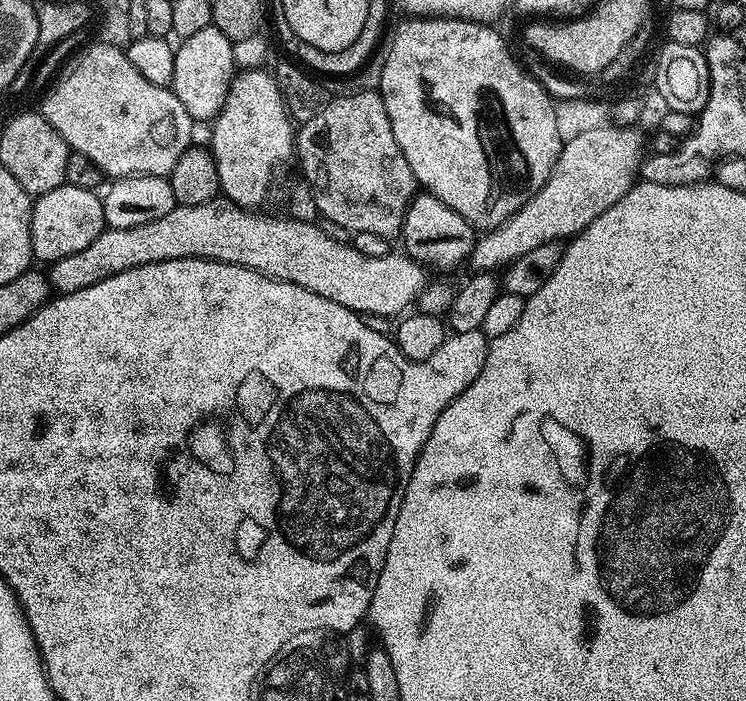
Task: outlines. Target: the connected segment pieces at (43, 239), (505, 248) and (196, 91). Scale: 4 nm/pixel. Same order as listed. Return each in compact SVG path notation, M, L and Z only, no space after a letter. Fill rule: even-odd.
M70 183L58 186L46 194L35 197L30 222L32 254L37 261L61 260L78 250L86 250L98 234L105 230L104 202L93 189L79 188Z
M605 126L585 131L578 138L563 142L554 170L550 174L550 178L546 178L546 182L538 190L538 194L534 194L528 199L520 207L520 211L515 212L506 222L485 231L477 239L476 244L472 247L470 257L473 269L481 272L503 269L513 260L522 258L522 254L526 254L526 250L534 250L534 246L567 241L586 226L590 226L590 222L594 218L598 218L603 212L610 210L610 206L614 206L614 202L622 199L632 189L632 185L637 183L640 165L646 156L646 136L636 131L640 130L635 127Z
M215 24L179 41L174 58L174 78L170 87L176 93L178 102L186 106L186 114L190 114L193 121L211 122L222 110L238 72L232 53L233 43L233 40L226 38L226 34L222 34L222 30L218 30Z

